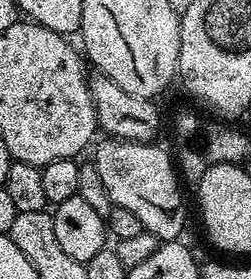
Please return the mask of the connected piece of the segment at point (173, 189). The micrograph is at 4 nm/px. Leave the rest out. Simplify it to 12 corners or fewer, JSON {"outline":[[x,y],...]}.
{"outline":[[105,139],[95,164],[144,232],[185,229],[183,185],[157,143]]}

